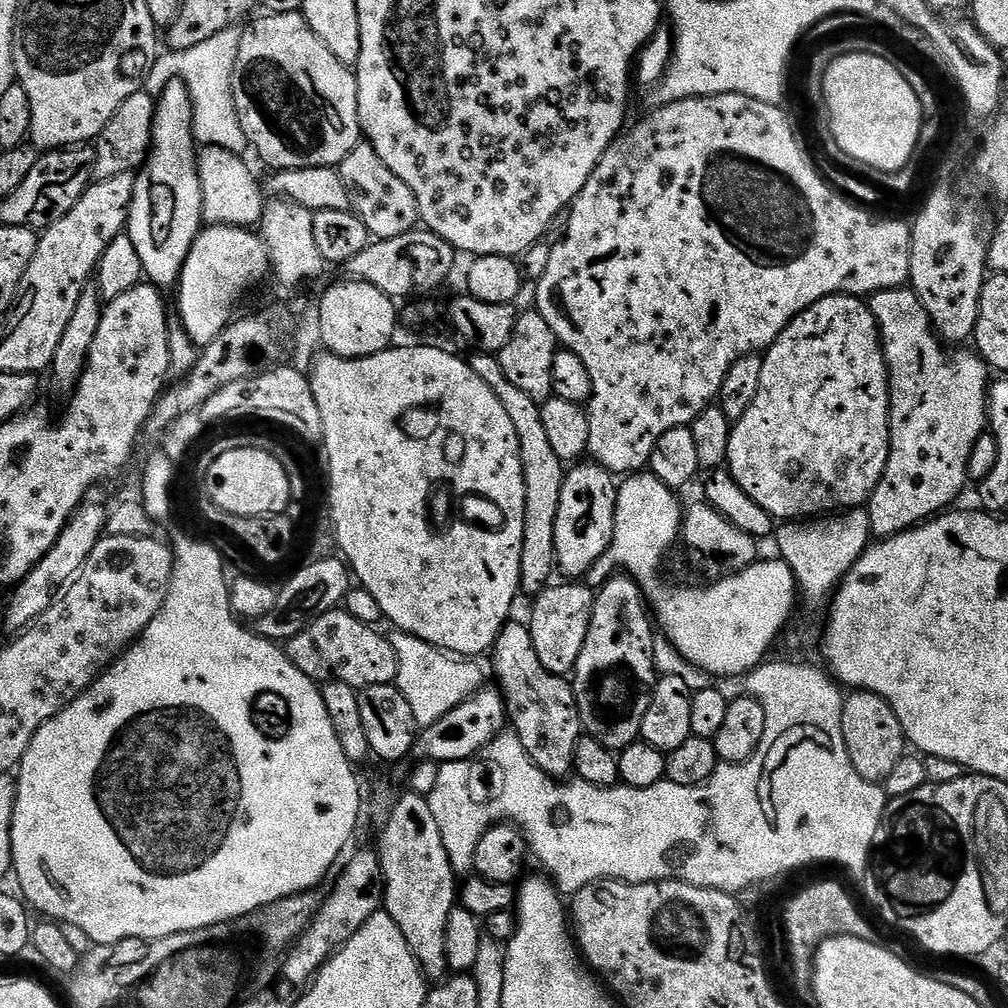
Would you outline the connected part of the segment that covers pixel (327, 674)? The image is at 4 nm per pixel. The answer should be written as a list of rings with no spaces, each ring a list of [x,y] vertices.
[[[343,607],[322,614],[322,618],[306,626],[292,640],[287,641],[286,651],[294,666],[321,685],[346,682],[354,689],[382,686],[393,683],[398,670],[398,654],[387,635],[376,632],[373,625],[358,622],[354,614]]]

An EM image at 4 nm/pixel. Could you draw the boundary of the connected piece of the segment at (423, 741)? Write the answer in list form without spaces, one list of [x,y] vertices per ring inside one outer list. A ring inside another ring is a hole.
[[[495,686],[481,687],[480,691],[475,692],[470,698],[466,698],[458,706],[454,706],[454,710],[450,710],[446,714],[442,714],[442,718],[438,718],[438,722],[434,722],[434,726],[426,726],[419,729],[416,737],[416,744],[412,747],[412,756],[417,761],[433,760],[435,764],[453,764],[459,760],[471,761],[475,752],[483,753],[488,745],[505,731],[506,725],[509,723],[508,708],[504,705],[504,697],[500,695],[500,689]]]

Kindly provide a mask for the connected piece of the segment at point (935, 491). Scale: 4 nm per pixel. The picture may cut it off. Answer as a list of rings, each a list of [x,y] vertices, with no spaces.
[[[911,287],[873,292],[870,307],[876,325],[880,327],[880,343],[884,346],[884,361],[888,367],[890,454],[886,470],[874,494],[868,499],[866,509],[871,535],[887,538],[906,532],[909,528],[951,509],[955,505],[952,503],[959,498],[960,491],[969,486],[971,452],[988,428],[990,369],[972,350],[956,350],[953,351],[956,352],[953,356],[948,356],[949,349],[936,335],[932,320]]]

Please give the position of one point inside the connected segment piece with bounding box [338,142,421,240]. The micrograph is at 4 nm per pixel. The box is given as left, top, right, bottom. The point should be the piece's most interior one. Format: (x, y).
(386, 206)

